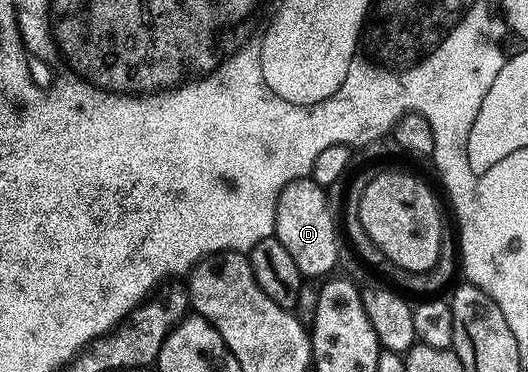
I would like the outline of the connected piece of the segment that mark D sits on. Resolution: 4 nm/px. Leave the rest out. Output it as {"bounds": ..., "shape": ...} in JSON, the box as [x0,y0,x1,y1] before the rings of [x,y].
{"bounds":[273,177,339,277],"shape":[[[311,177],[296,179],[291,181],[277,198],[277,208],[275,209],[275,225],[273,226],[273,235],[291,253],[295,260],[295,265],[301,270],[305,277],[325,277],[330,274],[329,271],[337,263],[337,231],[339,235],[339,223],[333,220],[333,207],[329,204],[326,188],[320,187]]]}

